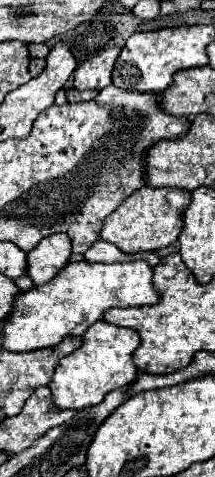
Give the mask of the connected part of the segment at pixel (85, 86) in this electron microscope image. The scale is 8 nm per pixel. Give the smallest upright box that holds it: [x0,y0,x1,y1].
[75,48,119,90]

